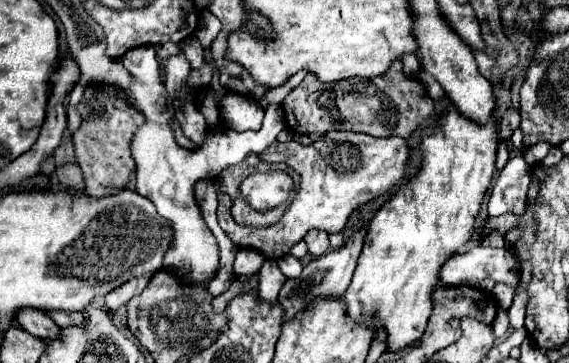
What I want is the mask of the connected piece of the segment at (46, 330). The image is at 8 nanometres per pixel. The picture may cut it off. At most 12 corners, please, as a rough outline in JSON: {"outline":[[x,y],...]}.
{"outline":[[38,309],[18,311],[16,321],[38,339],[58,339],[60,327]]}

